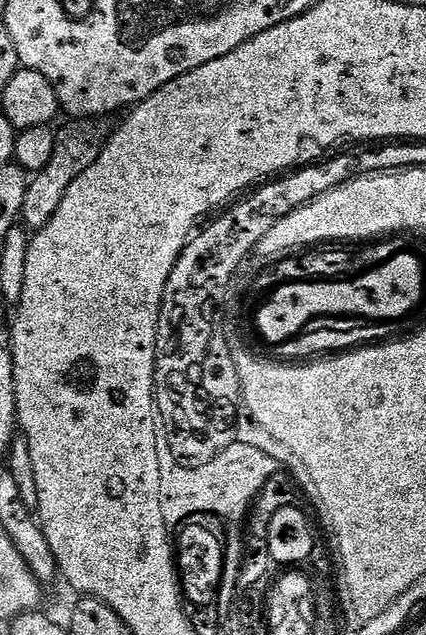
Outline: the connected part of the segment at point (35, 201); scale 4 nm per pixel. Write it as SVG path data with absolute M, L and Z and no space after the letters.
M74 119L61 130L55 132L56 147L52 147L52 159L48 159L48 167L44 167L39 173L29 178L20 221L27 230L37 231L44 228L48 219L56 213L56 207L60 207L60 199L64 199L64 191L75 181L80 174L88 171L92 163L98 157L98 152L105 145L108 136L107 122L102 119Z

